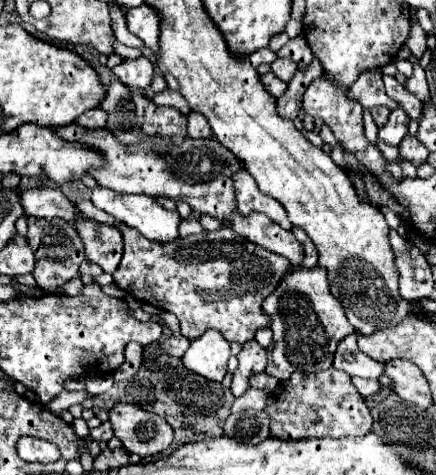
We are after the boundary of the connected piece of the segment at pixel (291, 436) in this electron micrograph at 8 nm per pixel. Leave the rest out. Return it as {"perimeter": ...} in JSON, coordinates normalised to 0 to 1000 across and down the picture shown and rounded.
{"perimeter":[[[771,775],[693,787],[674,783],[661,804],[642,808],[619,829],[610,867],[619,876],[619,914],[651,926],[679,931],[688,922],[784,922],[784,918],[835,918],[853,901],[853,872],[807,808],[794,783]]]}

